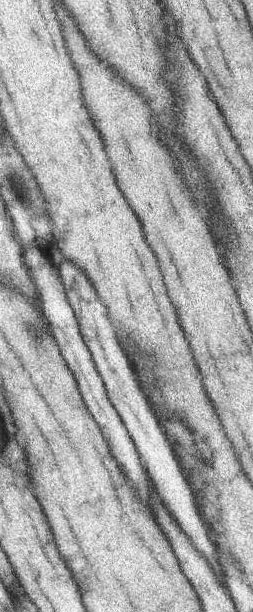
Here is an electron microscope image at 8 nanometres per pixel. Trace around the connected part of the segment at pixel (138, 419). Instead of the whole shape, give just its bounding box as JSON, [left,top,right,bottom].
[58,259,226,588]

